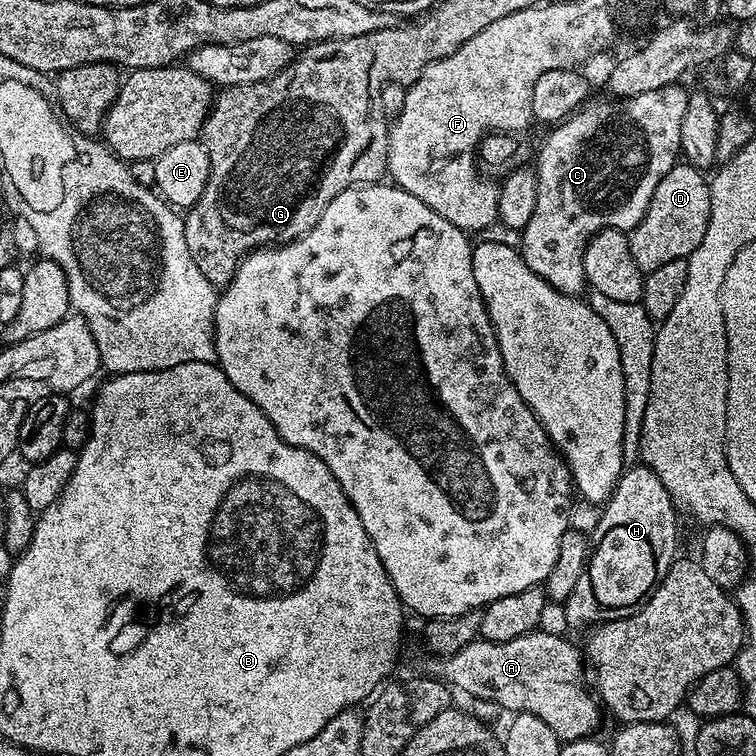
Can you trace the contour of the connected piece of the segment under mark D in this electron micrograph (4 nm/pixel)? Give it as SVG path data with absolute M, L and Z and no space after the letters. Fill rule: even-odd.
M689 162L676 163L669 172L654 186L654 194L650 198L650 206L646 206L646 214L638 226L627 233L630 254L640 271L647 274L658 270L665 262L674 262L674 258L687 258L694 250L698 250L698 242L702 242L706 234L706 226L710 226L710 190L709 177L700 168Z

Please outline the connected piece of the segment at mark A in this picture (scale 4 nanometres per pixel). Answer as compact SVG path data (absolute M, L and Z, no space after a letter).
M544 630L527 632L506 642L474 639L443 661L443 679L468 696L509 708L509 713L529 712L542 718L562 742L591 737L600 724L602 708L597 697L584 689L586 664L581 649L579 652L568 640L547 640Z

